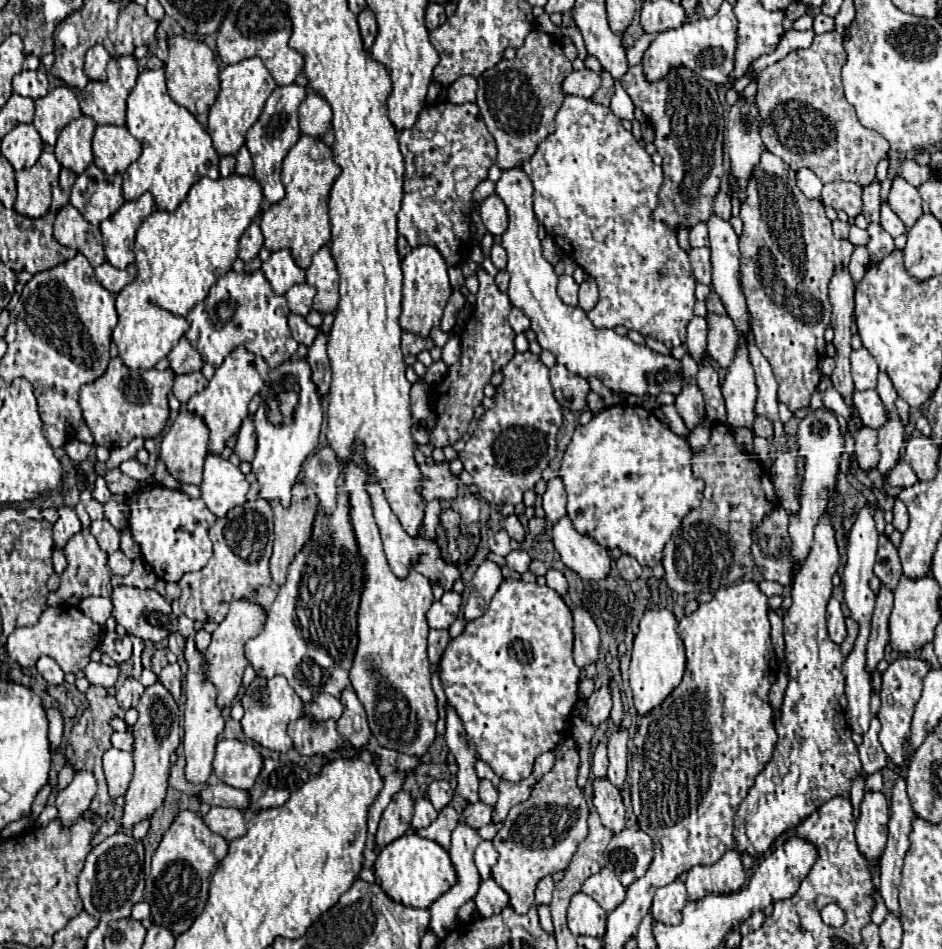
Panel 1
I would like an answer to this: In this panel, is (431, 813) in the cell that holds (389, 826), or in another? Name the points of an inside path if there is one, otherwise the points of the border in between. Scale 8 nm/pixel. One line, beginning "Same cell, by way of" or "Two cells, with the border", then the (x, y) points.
Two cells, with the border (411, 831), (410, 827), (411, 820), (414, 814), (415, 798)

